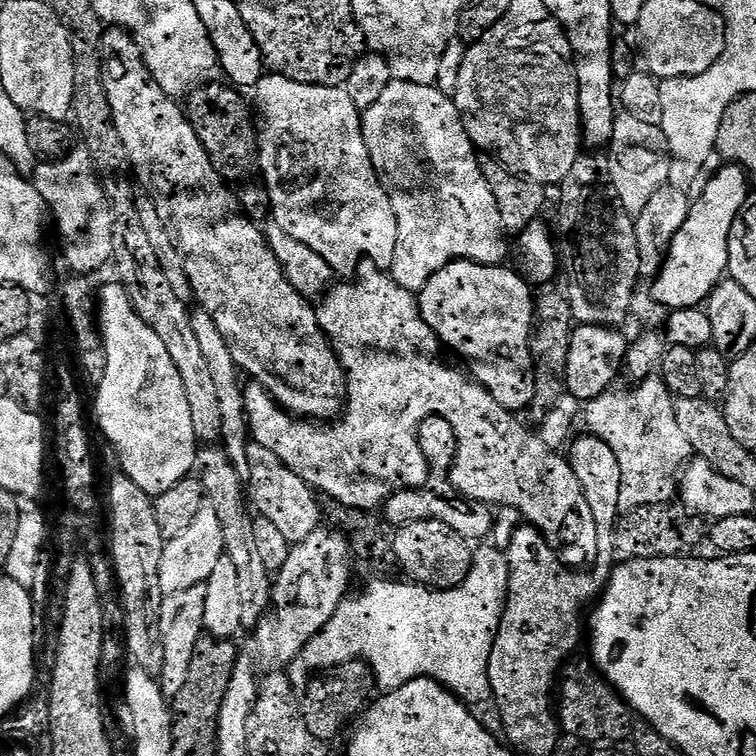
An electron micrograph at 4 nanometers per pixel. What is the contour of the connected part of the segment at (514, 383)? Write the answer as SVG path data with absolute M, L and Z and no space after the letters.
M453 260L451 264L447 264L442 270L438 270L426 282L426 286L421 288L418 293L418 303L420 305L420 313L422 318L430 326L430 330L436 339L440 341L445 349L453 348L462 359L468 360L467 371L470 373L471 379L486 389L492 395L494 402L501 404L505 410L510 413L519 413L519 408L527 409L534 400L534 365L532 363L532 355L528 349L528 336L532 332L532 309L534 307L534 294L530 284L523 279L515 270L508 266L485 266L482 264L475 264L472 260Z

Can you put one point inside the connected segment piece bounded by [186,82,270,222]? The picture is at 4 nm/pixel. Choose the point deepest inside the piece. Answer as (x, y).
(224, 122)

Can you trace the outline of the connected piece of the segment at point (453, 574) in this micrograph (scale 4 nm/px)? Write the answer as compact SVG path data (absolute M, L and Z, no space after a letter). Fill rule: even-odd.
M423 520L399 525L391 533L390 543L395 563L400 563L401 570L408 575L405 577L429 590L455 588L472 568L473 545L464 540L462 534L454 534L446 522Z

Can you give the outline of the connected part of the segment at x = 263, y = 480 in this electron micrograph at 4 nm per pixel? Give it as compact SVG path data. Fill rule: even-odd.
M255 442L249 443L248 456L252 461L248 464L248 492L247 499L251 507L259 515L265 516L282 533L282 538L288 540L289 545L305 540L318 527L318 500L313 489L298 474L294 474L285 464L277 464L269 458L268 451Z

